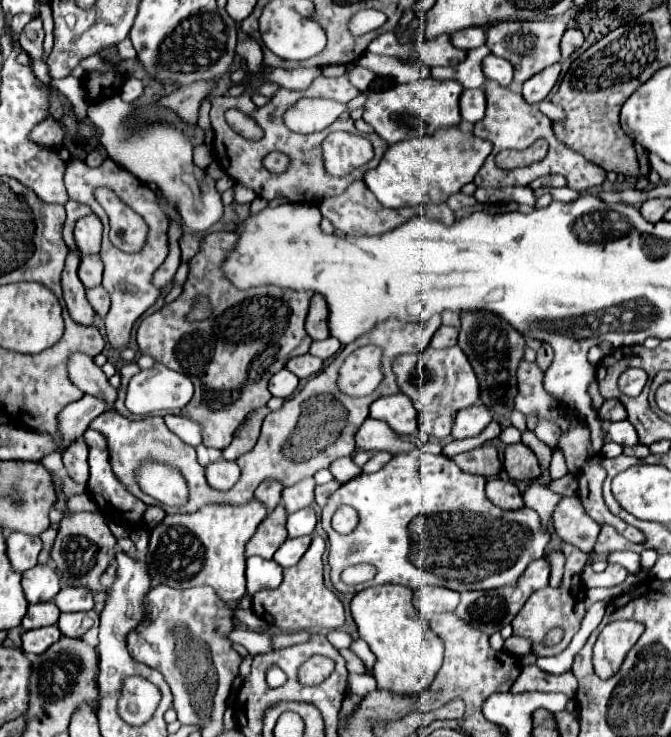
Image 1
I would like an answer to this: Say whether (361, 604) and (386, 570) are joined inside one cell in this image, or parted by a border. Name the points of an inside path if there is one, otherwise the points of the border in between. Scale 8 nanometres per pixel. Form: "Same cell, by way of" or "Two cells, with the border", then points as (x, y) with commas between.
Two cells, with the border (357, 592), (360, 592), (361, 590), (373, 586), (382, 586), (388, 583), (406, 586), (407, 588), (411, 588), (411, 590), (414, 591)

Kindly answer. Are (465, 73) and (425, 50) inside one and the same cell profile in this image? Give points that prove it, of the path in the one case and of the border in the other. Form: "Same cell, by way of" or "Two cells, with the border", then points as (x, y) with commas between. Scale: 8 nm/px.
Two cells, with the border (429, 70), (434, 67), (455, 67), (457, 64), (460, 64), (462, 63), (462, 61), (466, 60), (468, 51)

